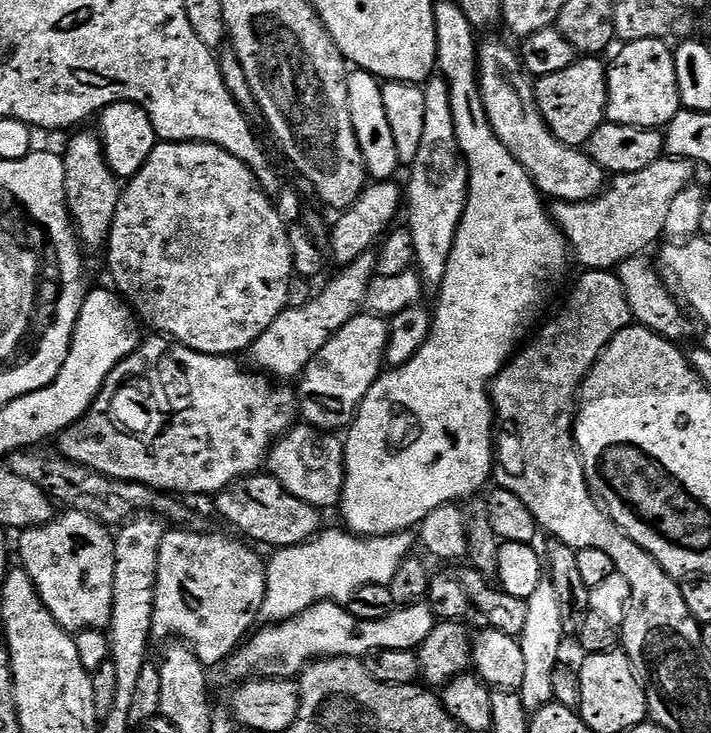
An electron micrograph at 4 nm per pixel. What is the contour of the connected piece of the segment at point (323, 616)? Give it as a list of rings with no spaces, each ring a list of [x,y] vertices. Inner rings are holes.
[[[331,602],[315,604],[313,608],[307,608],[302,614],[290,620],[272,622],[264,626],[268,628],[262,629],[260,633],[257,631],[231,657],[230,665],[232,664],[233,674],[240,676],[239,678],[296,678],[313,660],[321,658],[330,656],[363,658],[369,652],[419,649],[437,622],[436,616],[426,602],[409,608],[397,608],[386,618],[378,618],[378,622],[366,622],[354,618],[354,614],[350,614],[347,607],[339,604]]]

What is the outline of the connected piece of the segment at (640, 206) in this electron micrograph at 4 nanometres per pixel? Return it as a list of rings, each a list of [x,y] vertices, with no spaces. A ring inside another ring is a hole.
[[[661,158],[650,166],[646,166],[646,170],[638,170],[629,176],[615,177],[595,200],[577,204],[557,203],[556,212],[554,208],[556,227],[563,232],[564,239],[568,241],[568,247],[575,263],[577,260],[582,266],[581,269],[584,270],[612,270],[632,256],[647,253],[649,251],[647,248],[656,239],[664,236],[670,202],[674,202],[674,197],[682,194],[682,190],[686,190],[688,185],[693,183],[692,168],[694,169],[694,164],[690,160]]]

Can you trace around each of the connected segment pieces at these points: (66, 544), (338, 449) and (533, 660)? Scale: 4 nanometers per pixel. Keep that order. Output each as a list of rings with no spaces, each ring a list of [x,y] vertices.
[[[61,511],[51,522],[37,528],[25,528],[20,536],[19,563],[30,574],[46,610],[70,633],[84,632],[87,628],[107,629],[112,620],[114,602],[114,546],[113,533],[100,521],[81,512]]]
[[[293,426],[277,439],[268,454],[267,471],[294,498],[302,498],[317,510],[324,508],[335,509],[339,505],[340,497],[344,495],[344,440],[339,435],[328,430],[321,430],[311,426]]]
[[[540,583],[538,590],[534,590],[534,594],[527,602],[526,626],[518,637],[524,659],[524,677],[518,691],[522,698],[522,706],[531,714],[542,710],[542,706],[553,703],[554,670],[562,660],[560,643],[566,639],[566,633],[562,626],[562,610],[558,606],[558,594],[552,583]]]

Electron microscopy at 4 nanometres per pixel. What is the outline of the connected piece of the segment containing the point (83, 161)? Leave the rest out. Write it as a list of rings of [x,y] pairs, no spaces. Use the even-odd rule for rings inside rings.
[[[77,131],[68,149],[62,152],[64,161],[64,201],[68,203],[77,237],[88,249],[103,249],[116,219],[118,202],[123,192],[121,179],[113,171],[104,153],[103,139],[95,132]]]

